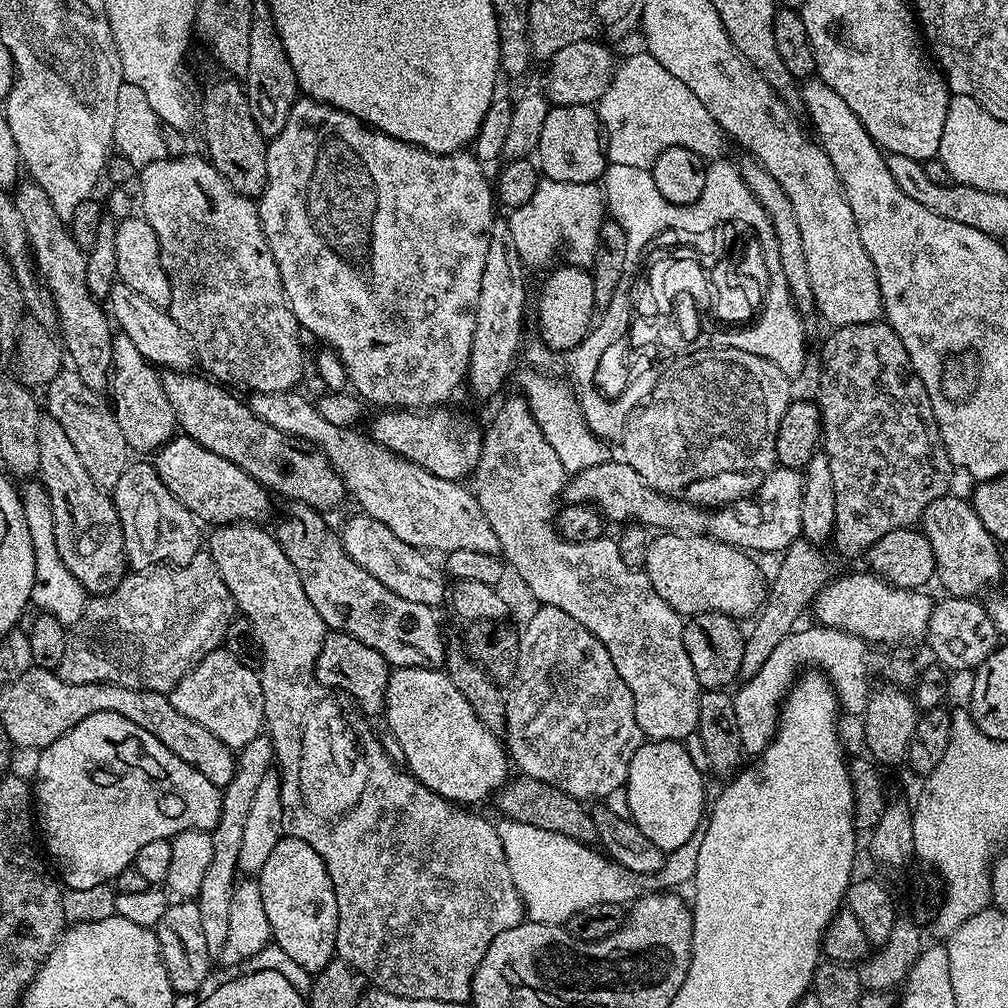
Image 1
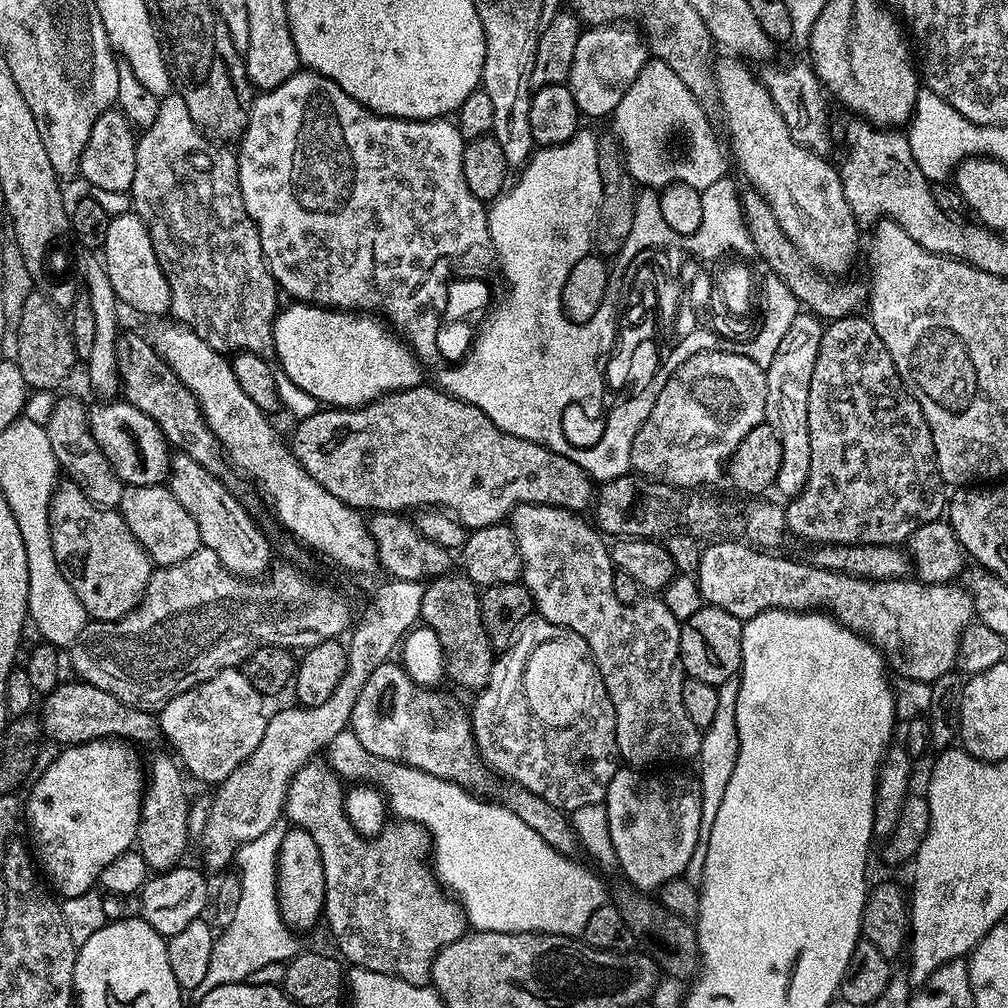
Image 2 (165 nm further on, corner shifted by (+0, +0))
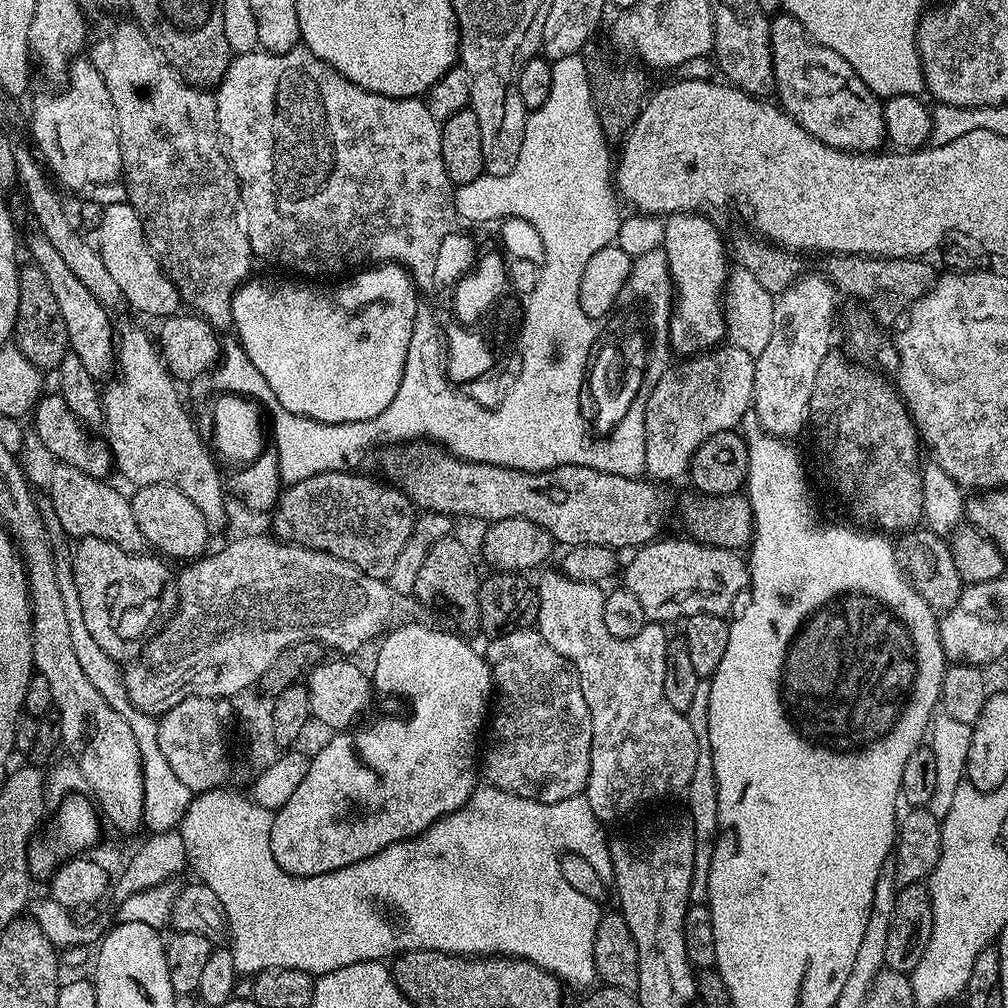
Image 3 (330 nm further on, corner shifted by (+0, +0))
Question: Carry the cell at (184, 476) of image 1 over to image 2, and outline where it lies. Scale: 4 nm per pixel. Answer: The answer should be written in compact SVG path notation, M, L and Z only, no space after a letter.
M123 399L100 403L89 411L88 425L120 481L126 486L164 484L170 475L170 445L164 438L164 431Z

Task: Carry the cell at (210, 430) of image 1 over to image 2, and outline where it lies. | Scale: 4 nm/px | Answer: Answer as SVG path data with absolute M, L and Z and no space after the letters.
M421 386L418 388L407 388L401 392L389 392L388 395L380 397L378 400L371 400L369 404L363 404L360 408L334 408L331 406L325 407L323 410L319 410L314 413L313 416L310 416L305 419L301 419L296 425L296 433L293 434L292 438L290 437L290 447L293 454L296 456L298 462L303 466L308 474L314 479L317 480L318 485L325 487L330 494L334 494L334 497L341 499L342 502L349 504L352 508L359 508L361 510L367 510L369 513L375 514L378 512L398 512L401 514L407 513L409 510L407 508L416 508L415 510L443 510L453 516L455 516L456 521L460 524L463 524L465 529L475 530L478 528L485 528L491 524L499 524L501 522L507 521L511 517L512 512L520 504L549 504L555 508L568 508L574 513L580 514L585 510L583 508L591 509L594 504L594 481L587 472L584 471L582 466L578 466L578 462L574 462L570 458L566 458L562 454L558 454L554 450L549 448L543 448L540 444L535 444L529 440L523 440L518 438L514 434L506 434L498 426L494 426L494 422L490 422L490 418L482 410L478 410L478 406L473 404L467 404L465 400L459 400L456 396L449 396L447 392L441 390L439 387L431 386L432 388L427 388L427 386Z

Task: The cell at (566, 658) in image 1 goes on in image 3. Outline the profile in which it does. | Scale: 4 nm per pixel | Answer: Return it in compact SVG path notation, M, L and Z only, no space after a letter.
M517 626L487 641L486 659L492 668L494 685L494 715L490 720L492 741L489 744L487 741L482 756L482 776L491 787L501 788L509 797L559 806L563 800L579 797L588 787L592 745L590 710L576 669L542 638L539 630L528 627Z

